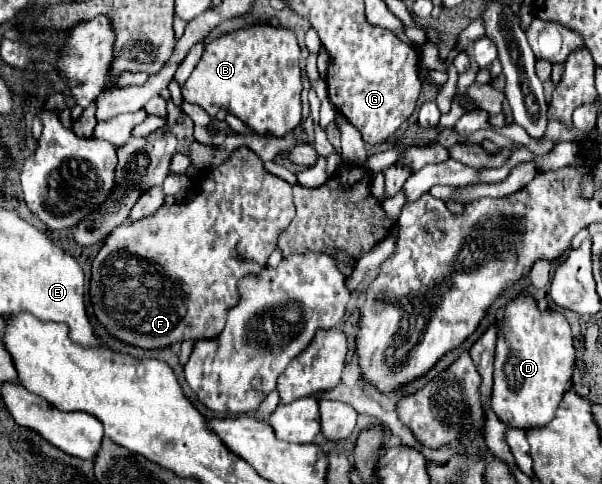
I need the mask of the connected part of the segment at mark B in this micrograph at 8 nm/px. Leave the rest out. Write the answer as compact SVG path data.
M255 22L245 28L221 34L205 46L205 52L195 66L193 74L183 86L185 102L203 106L209 114L217 114L221 108L235 114L247 122L257 134L271 132L273 136L283 136L301 122L301 74L299 74L299 44L291 28L271 26L267 22Z

